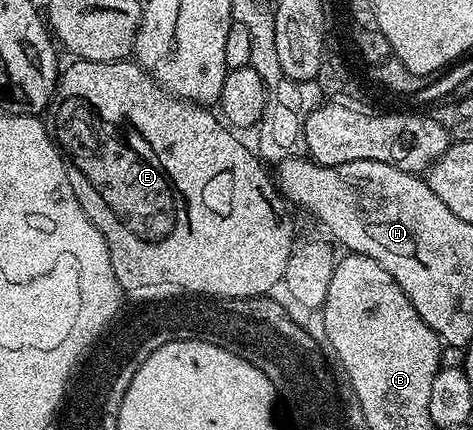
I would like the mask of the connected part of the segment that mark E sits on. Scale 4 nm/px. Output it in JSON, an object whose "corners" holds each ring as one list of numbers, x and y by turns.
{"corners":[[131,59,114,62,90,62,89,60,71,61,68,69,59,73,56,90,52,94,50,107,46,116,50,121,60,157,64,159,66,174,70,178,70,186,74,186,74,194,90,222,102,234,106,246,110,250,110,266,114,270,117,285,124,292,130,290,147,290,150,288,184,288,202,296,227,298,230,296,263,296,271,293,272,287,279,285,284,279,286,262,290,262,290,254,294,247,292,241,292,216,289,205,280,194,276,181,263,168,261,157,252,152,239,140,231,127,222,123,221,117,205,105,194,104,191,100,183,100,173,92,167,92,156,79]]}

